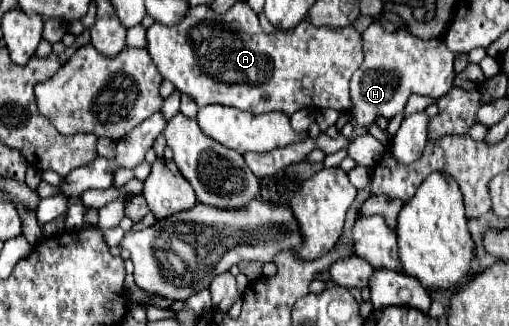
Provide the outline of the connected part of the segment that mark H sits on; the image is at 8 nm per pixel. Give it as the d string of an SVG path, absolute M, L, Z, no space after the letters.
M371 23L363 31L363 51L365 51L365 61L361 67L353 73L351 77L351 99L353 99L353 119L359 121L361 125L371 125L377 117L395 117L397 113L403 113L407 99L417 93L417 95L429 95L429 97L443 97L451 87L455 79L455 69L453 69L453 59L455 53L447 49L443 39L419 39L413 37L409 31L399 29L395 33L385 31L379 23Z

